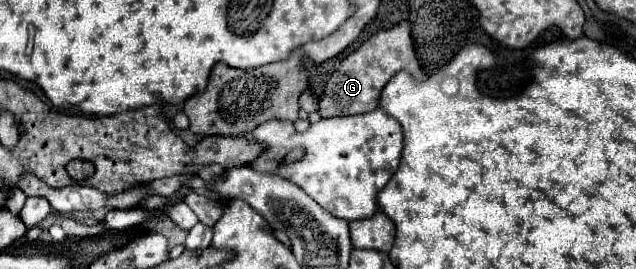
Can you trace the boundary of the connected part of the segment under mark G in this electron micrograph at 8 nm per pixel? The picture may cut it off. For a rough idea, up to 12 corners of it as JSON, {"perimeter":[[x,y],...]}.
{"perimeter":[[407,21],[377,31],[329,77],[321,117],[377,109],[401,69],[427,77]]}

